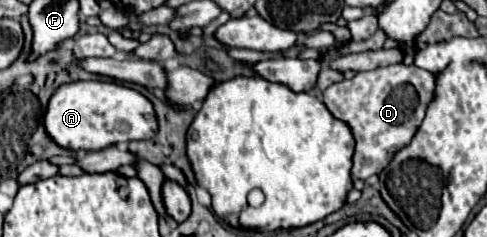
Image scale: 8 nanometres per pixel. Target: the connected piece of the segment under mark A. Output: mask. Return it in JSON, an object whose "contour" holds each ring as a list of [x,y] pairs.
{"contour":[[[101,80],[63,84],[49,100],[45,114],[49,136],[69,150],[103,150],[117,142],[149,140],[157,134],[153,104],[137,90]]]}

